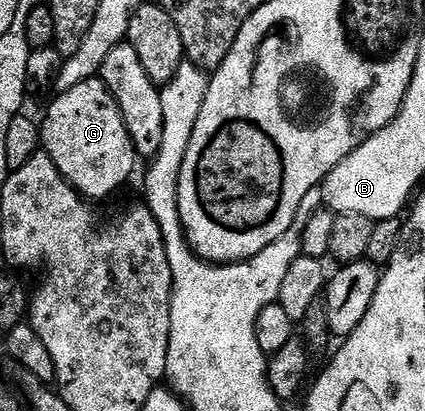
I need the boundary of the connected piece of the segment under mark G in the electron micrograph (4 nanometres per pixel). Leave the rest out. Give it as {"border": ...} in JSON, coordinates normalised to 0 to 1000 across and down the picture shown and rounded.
{"border":[[[224,185],[167,212],[167,221],[134,226],[127,238],[106,275],[106,297],[99,292],[92,304],[101,370],[193,479],[261,477],[327,399],[261,221],[252,221],[235,185]]]}

